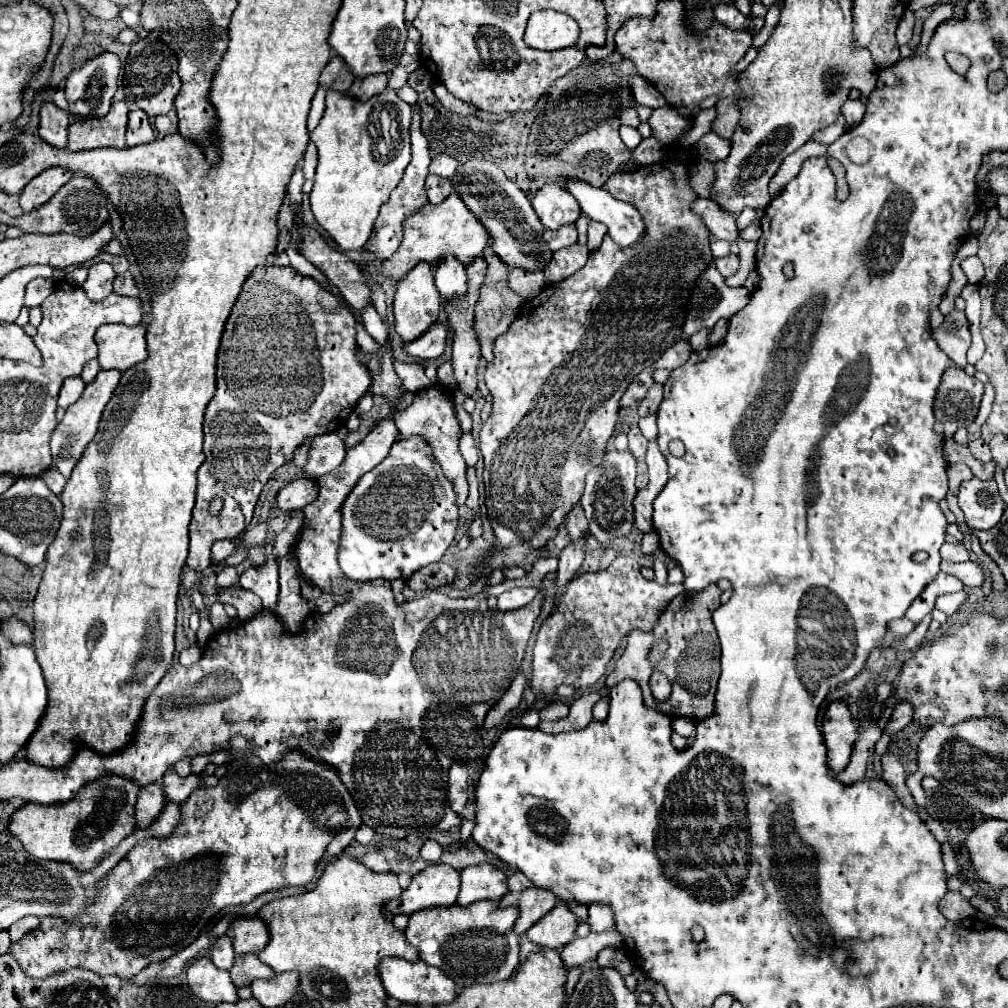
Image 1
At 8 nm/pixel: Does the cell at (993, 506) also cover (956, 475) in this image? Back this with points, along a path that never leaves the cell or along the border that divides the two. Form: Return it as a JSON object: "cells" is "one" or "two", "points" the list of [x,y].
{"cells":"two","points":[[963,511],[961,510],[961,508],[959,508],[958,505],[959,486],[961,485],[961,482],[970,480],[974,477]]}

